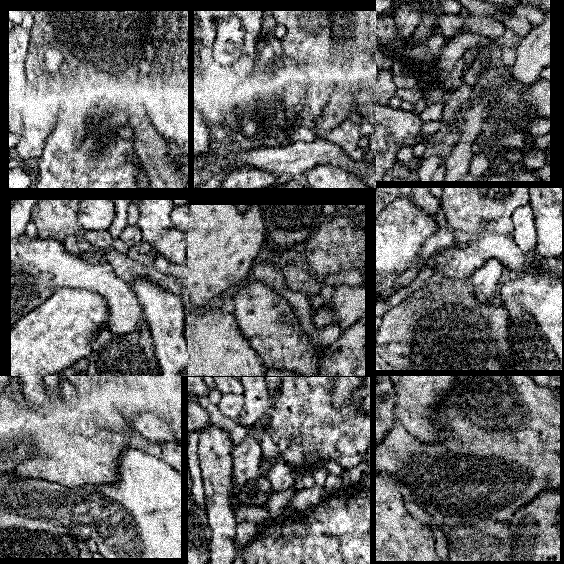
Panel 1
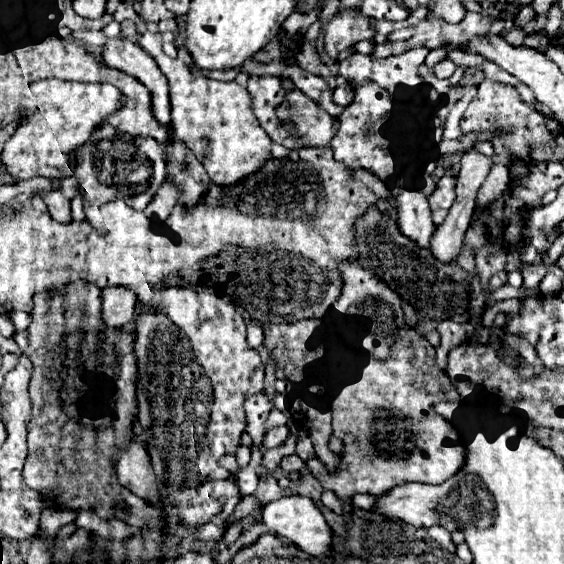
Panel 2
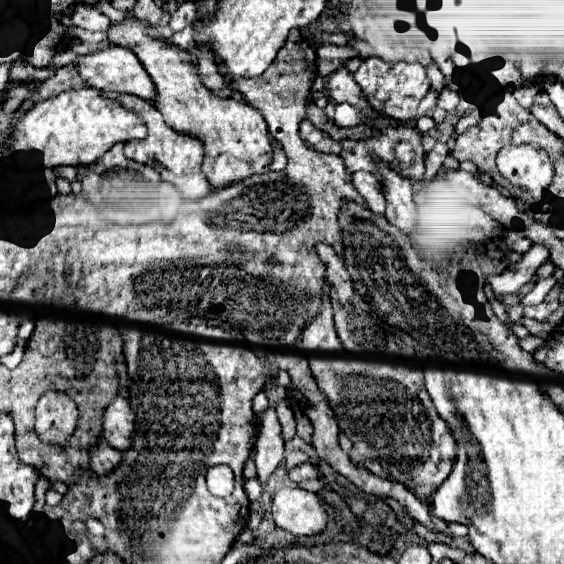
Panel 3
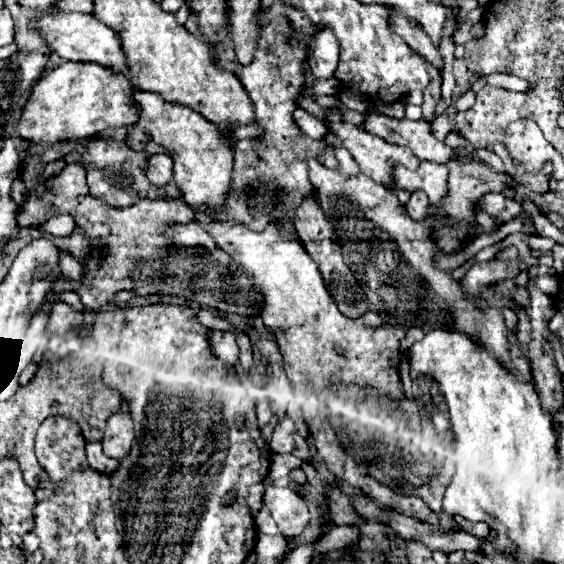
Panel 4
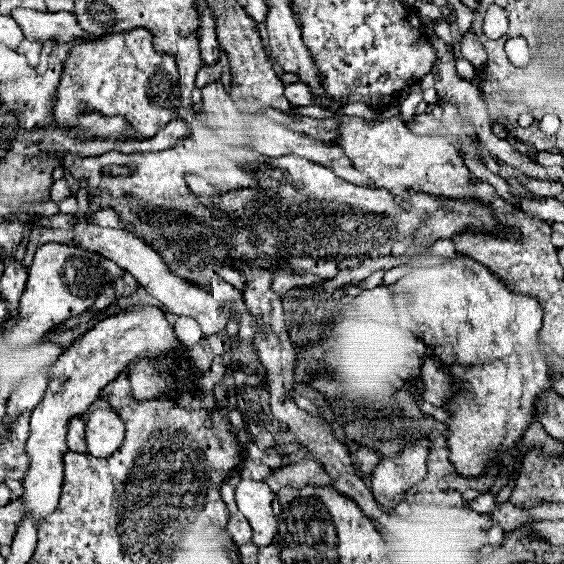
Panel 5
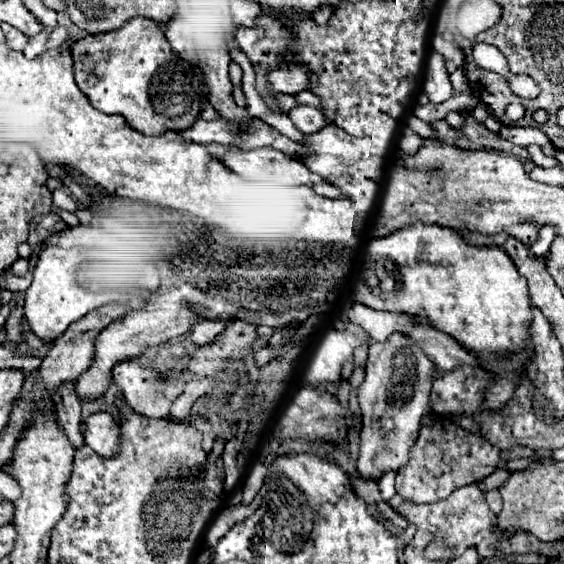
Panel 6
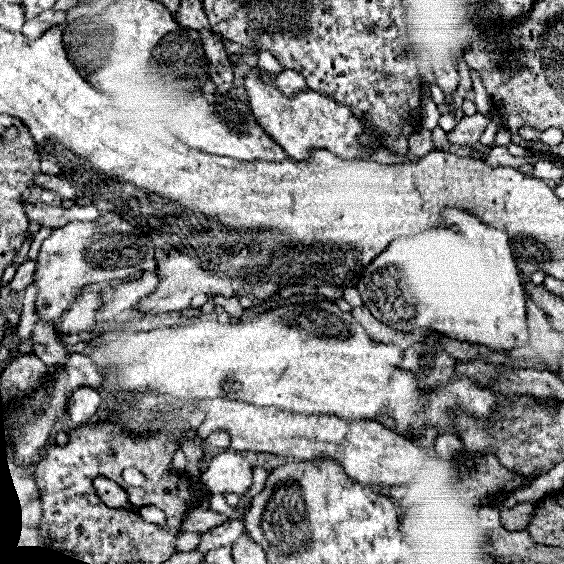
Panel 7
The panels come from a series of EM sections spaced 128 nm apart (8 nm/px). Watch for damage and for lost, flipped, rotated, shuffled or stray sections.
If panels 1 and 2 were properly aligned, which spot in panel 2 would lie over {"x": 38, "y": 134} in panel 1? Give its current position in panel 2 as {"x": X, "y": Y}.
{"x": 25, "y": 513}

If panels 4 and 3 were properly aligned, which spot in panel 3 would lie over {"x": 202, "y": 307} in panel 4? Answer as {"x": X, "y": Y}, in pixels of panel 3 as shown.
{"x": 210, "y": 324}

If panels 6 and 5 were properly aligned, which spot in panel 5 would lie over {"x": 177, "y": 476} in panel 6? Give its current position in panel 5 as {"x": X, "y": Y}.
{"x": 165, "y": 467}

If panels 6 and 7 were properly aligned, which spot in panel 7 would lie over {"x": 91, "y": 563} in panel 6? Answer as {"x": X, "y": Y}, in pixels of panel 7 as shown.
{"x": 72, "y": 539}

